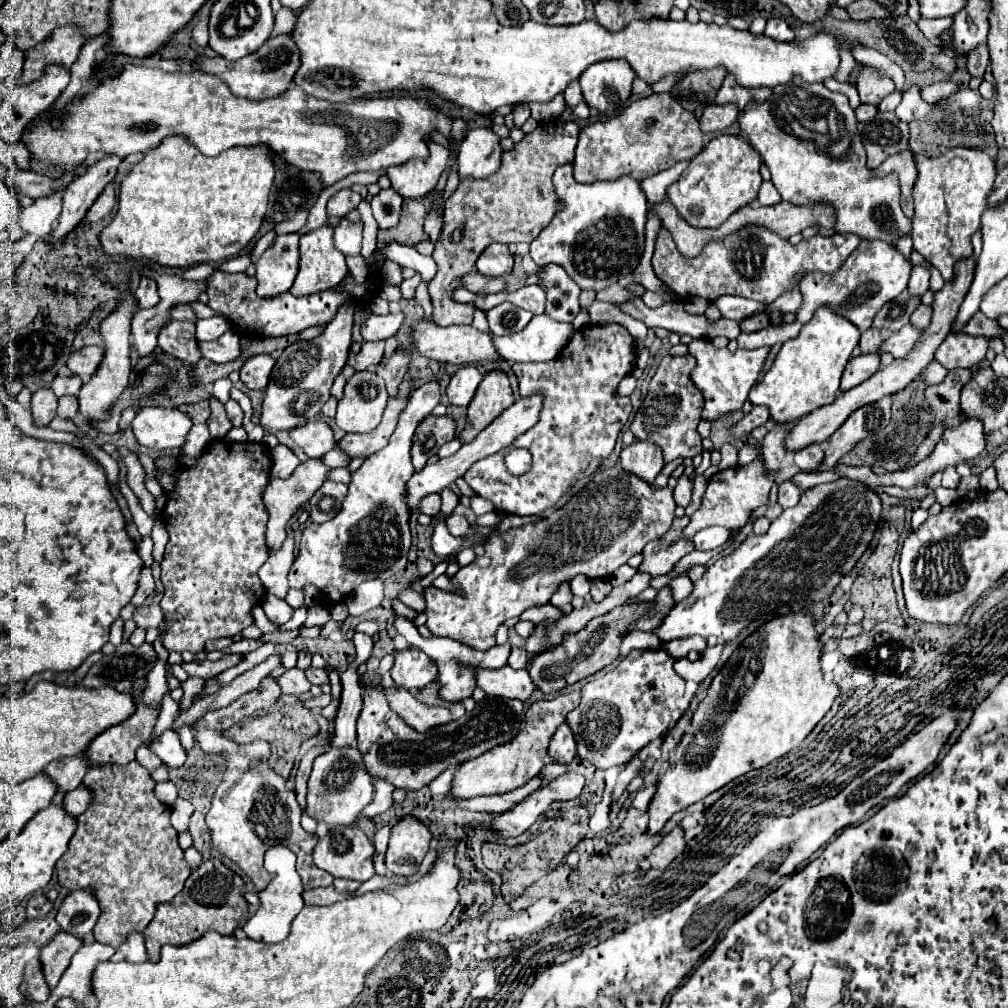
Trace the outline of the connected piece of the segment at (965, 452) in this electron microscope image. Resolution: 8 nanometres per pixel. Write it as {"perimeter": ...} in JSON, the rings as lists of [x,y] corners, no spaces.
{"perimeter":[[[966,417],[966,419],[962,421],[962,425],[958,425],[958,427],[954,427],[954,429],[946,429],[946,431],[942,433],[938,445],[934,447],[934,451],[932,451],[924,461],[920,461],[916,467],[912,467],[912,469],[908,469],[908,471],[877,475],[871,471],[870,467],[862,466],[857,467],[857,479],[855,467],[837,464],[833,468],[833,471],[838,473],[841,477],[873,483],[875,487],[883,485],[902,487],[902,489],[912,489],[912,487],[916,487],[922,479],[926,479],[928,475],[934,475],[934,473],[938,473],[938,471],[944,471],[946,467],[956,467],[956,463],[960,463],[960,461],[970,461],[970,459],[978,457],[978,455],[984,451],[984,445],[986,445],[986,439],[984,439],[982,423],[978,423],[978,419],[968,419],[968,417]]]}

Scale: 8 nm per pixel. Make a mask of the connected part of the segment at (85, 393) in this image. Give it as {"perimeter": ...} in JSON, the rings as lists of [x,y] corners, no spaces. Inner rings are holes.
{"perimeter":[[[124,291],[120,295],[118,307],[100,323],[100,335],[104,339],[104,359],[98,365],[96,373],[90,377],[88,383],[82,385],[78,393],[80,401],[80,413],[84,419],[106,419],[110,405],[118,399],[120,391],[128,385],[130,381],[130,319],[138,311],[138,299],[134,297],[132,291]]]}

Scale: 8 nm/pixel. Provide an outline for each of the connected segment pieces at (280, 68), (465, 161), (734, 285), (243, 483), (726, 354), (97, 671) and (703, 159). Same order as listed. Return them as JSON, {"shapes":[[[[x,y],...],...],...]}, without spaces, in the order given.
{"shapes":[[[[280,35],[280,37],[268,39],[268,45],[264,43],[258,51],[254,51],[234,63],[226,61],[220,55],[214,55],[214,57],[196,55],[192,63],[194,63],[196,71],[222,77],[222,81],[230,87],[230,91],[234,95],[238,95],[242,99],[250,99],[250,101],[262,101],[268,97],[278,97],[288,89],[288,85],[294,77],[294,71],[298,69],[300,59],[298,59],[298,47],[294,47],[294,41],[290,39],[290,35]]],[[[470,129],[460,145],[458,153],[458,177],[460,179],[486,179],[500,167],[500,137],[492,129]]],[[[744,227],[742,231],[738,231],[738,235],[730,235],[730,239],[710,243],[710,247],[704,247],[702,255],[690,259],[678,253],[670,233],[662,229],[656,239],[652,267],[658,279],[672,287],[682,301],[686,301],[688,297],[702,297],[706,301],[714,301],[720,295],[740,295],[770,305],[796,285],[794,277],[800,271],[836,273],[844,265],[846,257],[858,247],[858,243],[860,239],[856,235],[836,233],[830,237],[814,235],[800,241],[798,245],[792,245],[788,239],[782,239],[762,227]]],[[[216,439],[192,467],[182,467],[180,457],[172,455],[164,455],[154,461],[158,471],[170,473],[174,477],[174,489],[166,493],[166,505],[162,509],[162,521],[170,535],[160,575],[164,583],[160,607],[164,613],[164,623],[168,625],[162,635],[162,643],[168,653],[204,653],[206,641],[220,637],[236,639],[246,627],[254,625],[252,609],[260,605],[262,597],[266,595],[266,587],[258,577],[258,569],[268,559],[268,511],[262,497],[266,485],[270,483],[270,457],[272,451],[264,443],[234,443],[228,439]]],[[[694,339],[690,345],[690,355],[696,357],[698,365],[692,373],[692,383],[702,391],[704,395],[704,411],[702,417],[708,421],[718,419],[720,415],[726,415],[730,411],[742,409],[744,401],[748,399],[748,393],[752,389],[752,385],[756,383],[756,377],[764,365],[764,359],[768,355],[768,347],[760,347],[760,349],[738,349],[734,355],[728,349],[714,349],[710,341],[706,339]]],[[[128,641],[116,647],[114,655],[102,657],[98,663],[94,663],[88,671],[88,675],[82,681],[82,687],[86,689],[102,689],[112,687],[120,693],[132,691],[132,681],[144,677],[156,661],[156,653],[152,645],[144,643],[140,647],[130,645]]],[[[738,135],[714,137],[682,171],[676,183],[668,187],[666,197],[692,227],[720,227],[734,211],[750,205],[762,185],[762,157],[750,143]]]]}

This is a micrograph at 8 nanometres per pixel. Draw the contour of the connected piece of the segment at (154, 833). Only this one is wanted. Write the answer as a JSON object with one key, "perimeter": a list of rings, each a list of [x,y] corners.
{"perimeter":[[[130,761],[126,765],[106,763],[90,767],[82,783],[92,789],[94,803],[82,815],[78,815],[78,831],[74,833],[74,839],[70,839],[66,855],[62,855],[62,859],[56,863],[58,881],[66,889],[96,889],[102,915],[94,927],[94,939],[118,947],[126,941],[130,931],[144,931],[148,927],[160,903],[172,901],[178,891],[182,891],[190,869],[184,863],[184,851],[178,845],[178,833],[170,825],[170,807],[156,799],[156,781],[138,761]]]}

